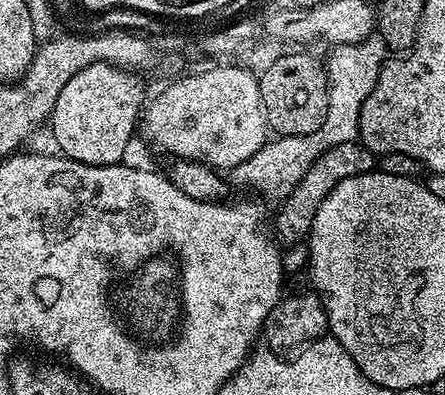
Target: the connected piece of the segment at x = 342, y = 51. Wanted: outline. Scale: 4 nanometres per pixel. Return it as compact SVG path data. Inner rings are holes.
M376 34L367 37L358 44L338 44L327 59L327 75L329 78L329 97L327 98L327 118L315 134L302 136L277 136L270 139L251 158L247 158L244 167L253 176L265 179L265 192L269 196L280 197L288 194L303 178L304 172L310 170L312 164L329 147L351 142L359 137L359 114L363 110L363 102L367 102L367 94L371 94L380 76L380 70L387 61L387 49L383 38Z

